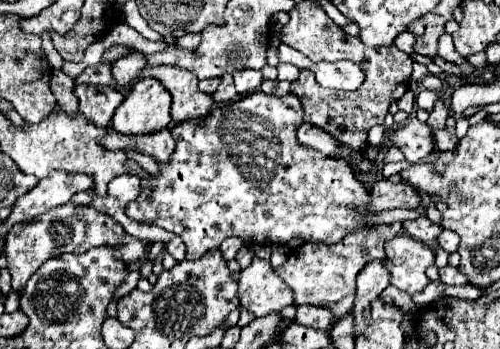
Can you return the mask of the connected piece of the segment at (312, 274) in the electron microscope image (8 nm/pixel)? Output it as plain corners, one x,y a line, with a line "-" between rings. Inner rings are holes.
402,223
378,225
368,231
348,233
336,245
324,243
304,243
290,251
286,263
276,269
276,273
284,279
284,283
294,291
294,303
310,303
310,305
326,305
332,309
334,319
342,319
354,305
356,293
356,275
360,267
364,267
370,259
384,259
384,243
402,231

